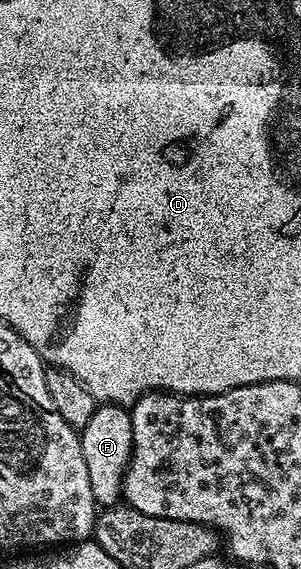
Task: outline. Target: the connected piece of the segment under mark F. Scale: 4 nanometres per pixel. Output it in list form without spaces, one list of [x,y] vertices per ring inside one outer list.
[[[101,404],[91,414],[91,422],[80,429],[83,462],[87,462],[87,478],[91,478],[91,494],[97,499],[98,505],[113,506],[122,499],[125,472],[133,457],[133,417],[128,407],[119,404]]]

